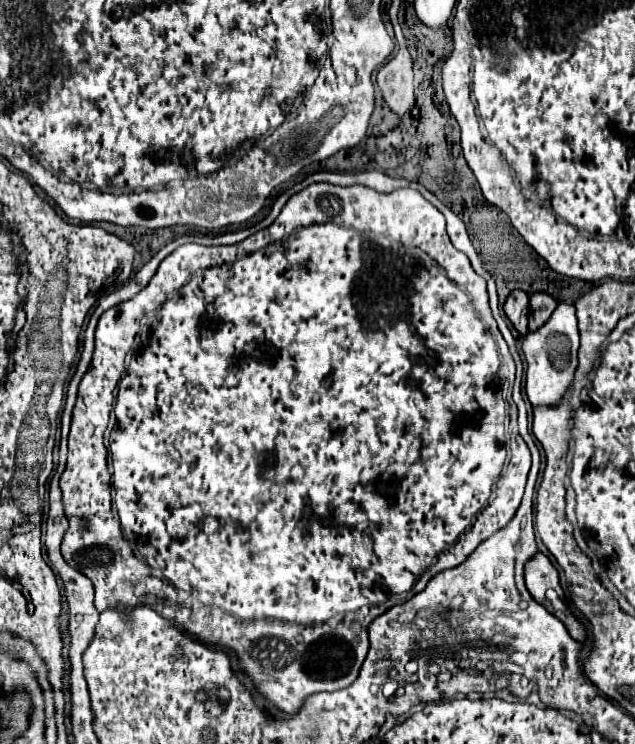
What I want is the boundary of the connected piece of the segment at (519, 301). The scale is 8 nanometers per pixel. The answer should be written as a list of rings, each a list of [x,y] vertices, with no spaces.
[[[514,290],[506,304],[504,304],[504,312],[508,316],[508,320],[514,324],[514,328],[526,336],[528,334],[528,312],[530,312],[530,298],[526,292],[522,290]]]

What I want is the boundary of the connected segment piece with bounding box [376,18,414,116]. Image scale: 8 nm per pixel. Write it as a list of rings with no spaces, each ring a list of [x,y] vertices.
[[[394,18],[390,22],[394,24],[394,30],[396,30],[394,34],[398,40],[398,54],[388,64],[384,64],[382,70],[378,70],[376,84],[382,92],[382,98],[388,104],[388,108],[394,114],[404,116],[404,112],[414,104],[412,58],[410,58],[410,52],[406,48],[406,40],[402,36],[402,28],[398,24],[398,18]]]

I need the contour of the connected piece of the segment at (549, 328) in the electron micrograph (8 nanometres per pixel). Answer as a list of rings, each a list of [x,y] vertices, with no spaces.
[[[558,304],[550,320],[538,328],[536,332],[530,332],[524,338],[522,344],[528,368],[526,368],[526,396],[532,406],[556,406],[564,394],[568,392],[568,386],[574,380],[574,372],[578,366],[578,326],[576,326],[576,310],[574,306]]]

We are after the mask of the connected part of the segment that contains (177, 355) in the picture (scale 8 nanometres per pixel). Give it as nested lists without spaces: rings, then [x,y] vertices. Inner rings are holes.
[[[310,184],[286,202],[272,226],[252,234],[244,242],[232,246],[182,244],[160,264],[146,290],[106,310],[96,326],[90,368],[78,386],[68,436],[68,464],[60,486],[64,510],[70,520],[62,542],[62,556],[70,566],[92,580],[96,588],[96,610],[146,604],[178,624],[184,632],[210,644],[236,650],[256,690],[288,714],[298,714],[306,698],[316,692],[332,692],[350,686],[358,678],[360,666],[368,654],[368,626],[376,618],[376,612],[360,612],[360,608],[386,604],[392,596],[410,592],[434,558],[438,560],[432,566],[442,562],[442,570],[462,564],[442,550],[448,550],[450,542],[466,530],[464,540],[452,546],[470,550],[472,554],[480,542],[510,522],[524,494],[530,450],[520,438],[518,410],[512,400],[515,362],[492,318],[486,280],[478,274],[470,274],[474,268],[466,266],[466,262],[470,260],[454,250],[446,234],[444,214],[426,202],[418,190],[402,188],[390,194],[378,194],[364,186],[342,188]],[[366,240],[374,242],[376,248],[388,249],[386,254],[378,258],[378,254],[372,252],[372,244],[366,248]],[[114,398],[118,428],[112,432],[110,476],[104,432]],[[298,626],[302,628],[304,644],[298,644]]]

